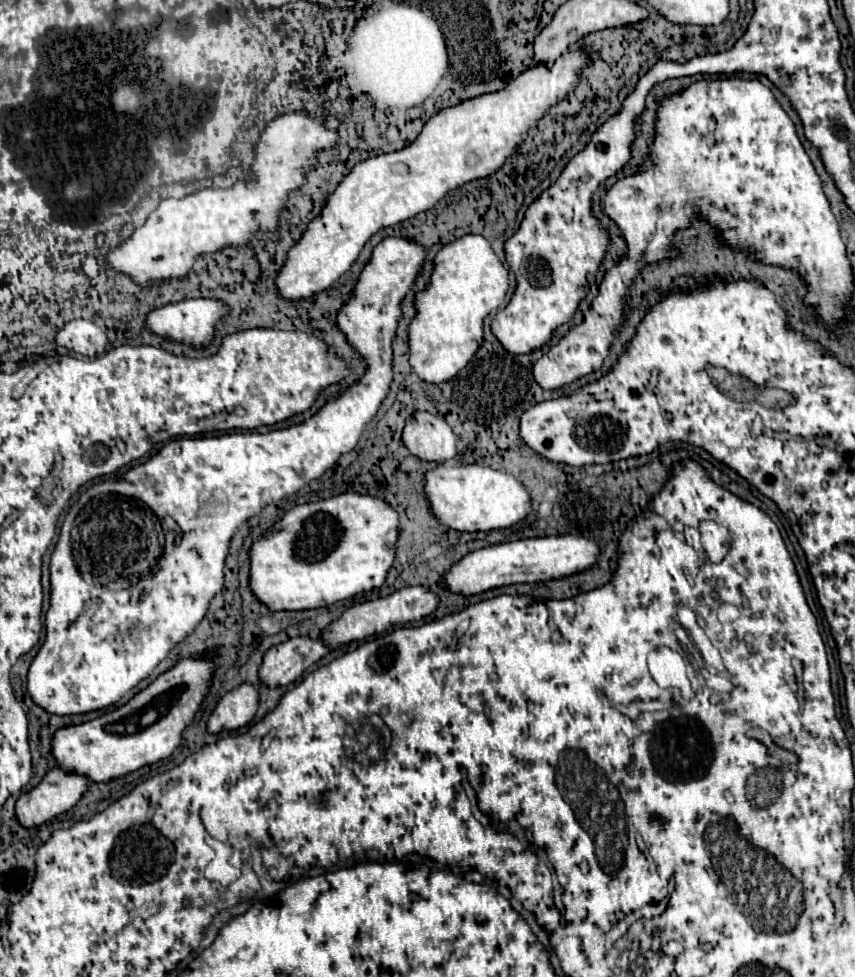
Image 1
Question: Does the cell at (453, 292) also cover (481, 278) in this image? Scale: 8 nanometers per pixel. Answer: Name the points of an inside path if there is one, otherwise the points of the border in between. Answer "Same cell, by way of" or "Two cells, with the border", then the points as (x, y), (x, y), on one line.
Same cell, by way of (467, 286)

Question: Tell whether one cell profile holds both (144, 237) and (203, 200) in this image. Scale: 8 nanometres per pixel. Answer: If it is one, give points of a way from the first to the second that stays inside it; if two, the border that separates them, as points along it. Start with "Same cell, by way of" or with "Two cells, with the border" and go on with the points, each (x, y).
Same cell, by way of (180, 225)

